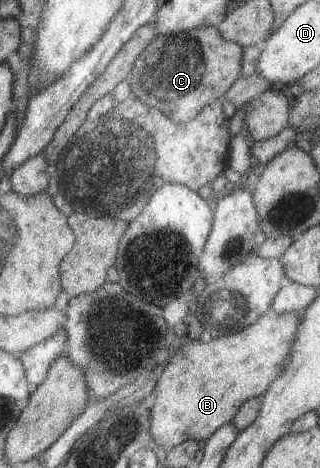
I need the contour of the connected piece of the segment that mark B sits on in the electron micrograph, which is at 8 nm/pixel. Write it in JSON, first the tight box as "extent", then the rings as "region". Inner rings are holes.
{"extent":[150,308,298,451],"region":[[[268,308],[252,326],[214,338],[210,342],[188,342],[176,350],[164,372],[160,374],[154,388],[154,404],[152,404],[150,436],[152,440],[170,451],[186,440],[206,441],[224,424],[230,423],[242,407],[244,400],[260,396],[266,392],[270,382],[280,376],[284,360],[288,358],[294,332],[298,328],[298,318],[294,312],[276,314]]]}

